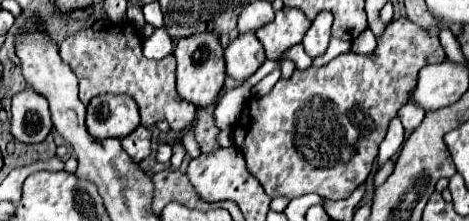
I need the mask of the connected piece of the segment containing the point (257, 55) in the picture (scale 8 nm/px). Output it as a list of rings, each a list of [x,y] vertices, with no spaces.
[[[253,31],[237,35],[225,49],[223,49],[227,75],[237,81],[249,79],[265,61],[263,45],[259,43]]]

